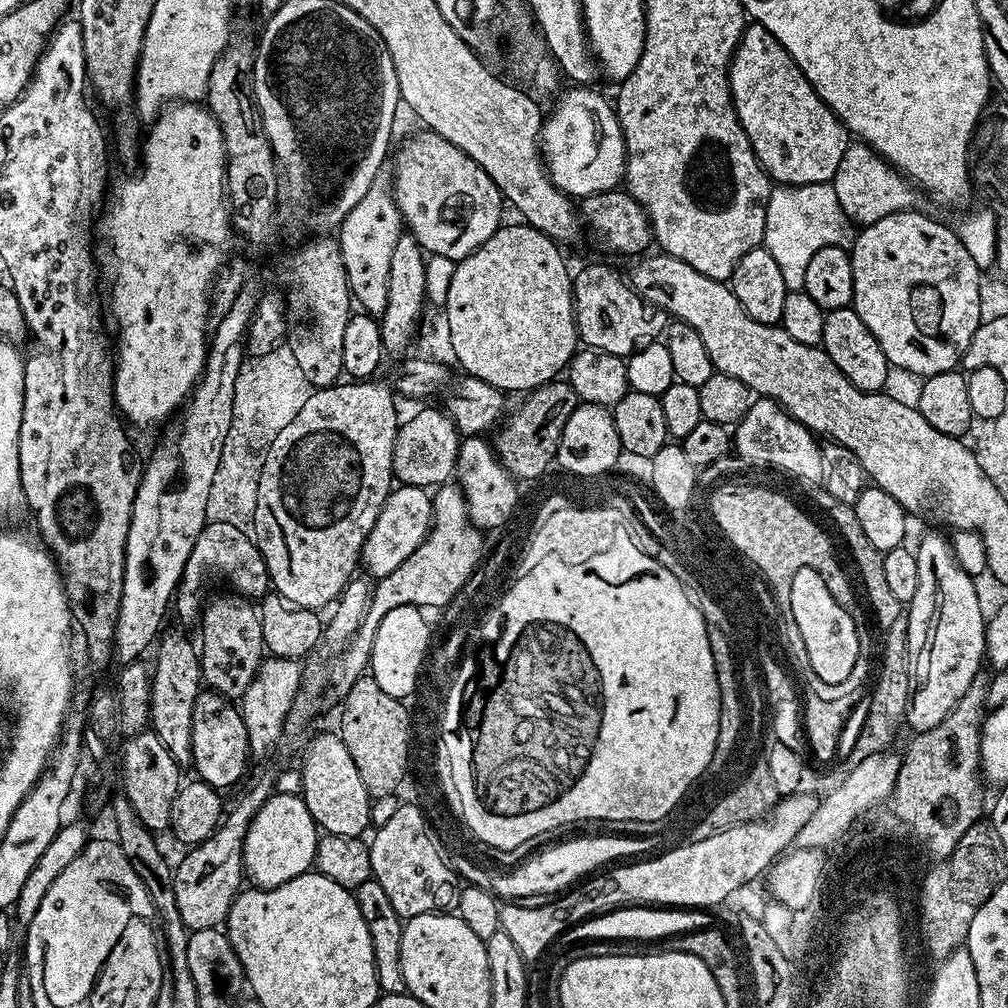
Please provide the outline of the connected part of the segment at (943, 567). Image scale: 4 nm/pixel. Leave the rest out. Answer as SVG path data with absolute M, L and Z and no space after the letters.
M928 536L915 549L918 562L918 590L911 604L907 605L908 614L908 673L912 676L912 696L908 700L907 727L919 734L938 726L946 714L970 690L972 681L981 675L980 663L985 663L984 630L986 612L980 609L980 596L976 593L977 581L962 570L952 552L952 545L940 536Z

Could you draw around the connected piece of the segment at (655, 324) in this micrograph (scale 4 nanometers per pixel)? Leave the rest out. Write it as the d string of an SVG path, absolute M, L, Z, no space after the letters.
M588 264L575 273L572 282L572 301L576 307L576 331L589 348L606 350L625 358L636 351L641 342L651 341L665 331L666 313L637 294L608 264Z

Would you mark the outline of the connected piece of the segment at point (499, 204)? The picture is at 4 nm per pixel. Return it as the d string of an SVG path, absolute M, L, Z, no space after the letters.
M420 130L413 140L406 141L398 148L394 152L396 165L393 166L392 172L390 171L390 187L396 197L403 223L425 253L462 261L502 227L502 221L505 219L505 198L498 186L494 186L490 174L486 174L486 170L482 170L482 166L478 166L474 158L458 150L458 146L446 142L446 138L442 138L437 132L427 130Z

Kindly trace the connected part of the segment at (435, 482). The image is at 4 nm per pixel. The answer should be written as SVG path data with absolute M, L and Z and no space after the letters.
M426 406L423 408L426 408L418 413L416 413L412 418L408 419L405 423L404 421L399 425L399 428L397 429L396 436L395 436L395 446L394 446L394 458L392 459L392 473L393 477L400 483L400 484L406 484L406 485L414 485L418 486L419 488L436 488L439 487L443 483L447 483L455 473L456 469L456 460L457 460L457 454L460 452L460 433L456 427L456 424L453 423L452 417L449 416L445 411L440 411L434 409L434 408L428 408L432 406Z

